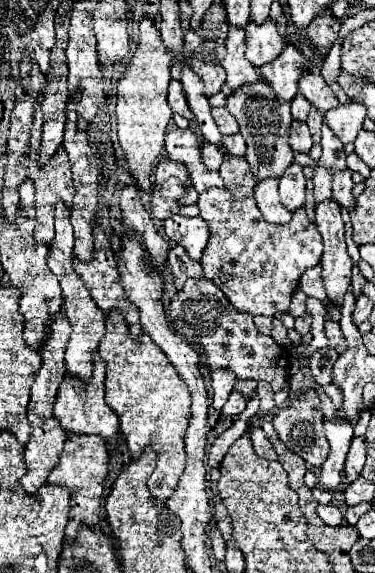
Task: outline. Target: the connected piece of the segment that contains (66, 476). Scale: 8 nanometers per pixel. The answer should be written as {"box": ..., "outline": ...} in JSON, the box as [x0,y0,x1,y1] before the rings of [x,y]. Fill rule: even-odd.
{"box":[48,434,108,540],"outline":[[[66,434],[64,452],[60,454],[60,460],[56,468],[50,472],[48,482],[50,484],[66,484],[70,488],[70,516],[66,526],[66,540],[74,540],[76,532],[82,524],[98,524],[98,514],[102,505],[102,492],[104,492],[104,478],[108,472],[108,448],[106,440],[96,434]]]}

